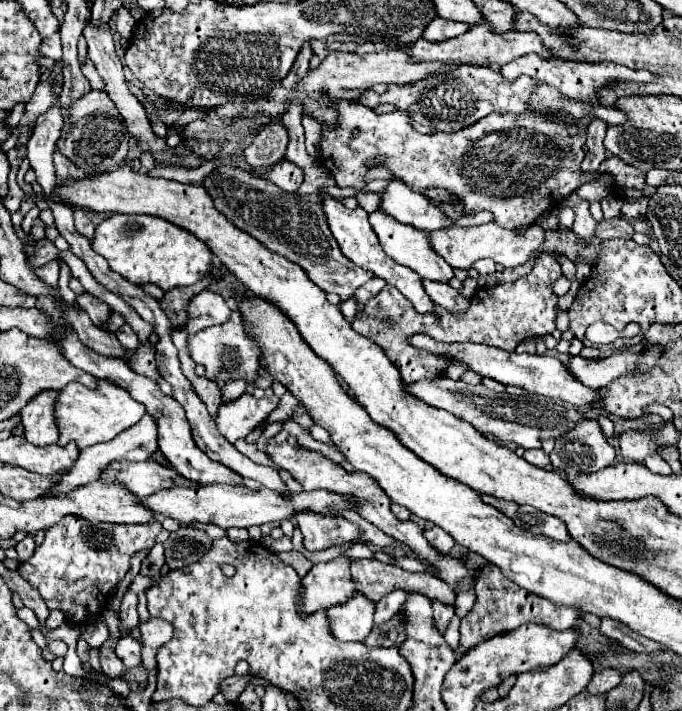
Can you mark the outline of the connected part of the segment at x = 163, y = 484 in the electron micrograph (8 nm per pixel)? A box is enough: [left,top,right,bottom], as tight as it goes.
[100,460,198,498]

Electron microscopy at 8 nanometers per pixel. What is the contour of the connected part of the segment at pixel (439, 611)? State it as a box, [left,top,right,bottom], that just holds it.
[432,600,454,634]

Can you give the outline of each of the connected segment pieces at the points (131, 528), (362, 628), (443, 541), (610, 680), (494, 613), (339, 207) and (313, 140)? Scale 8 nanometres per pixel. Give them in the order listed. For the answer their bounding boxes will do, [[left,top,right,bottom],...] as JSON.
[[18,516,160,624],[326,594,374,642],[424,526,454,552],[586,670,622,694],[454,564,580,658],[324,196,436,314],[302,116,320,158]]

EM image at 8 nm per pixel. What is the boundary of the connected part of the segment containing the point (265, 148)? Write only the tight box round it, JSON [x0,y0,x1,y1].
[242,122,288,168]

